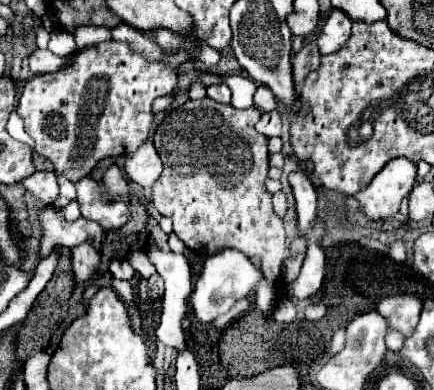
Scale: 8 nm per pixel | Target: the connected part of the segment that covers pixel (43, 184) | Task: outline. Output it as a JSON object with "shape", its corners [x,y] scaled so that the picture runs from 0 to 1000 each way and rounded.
{"shape":[[[101,436],[78,441],[74,451],[55,456],[46,472],[60,482],[60,492],[69,492],[74,503],[83,503],[97,518],[124,523],[134,508],[134,467],[129,467],[124,441],[101,441]]]}

